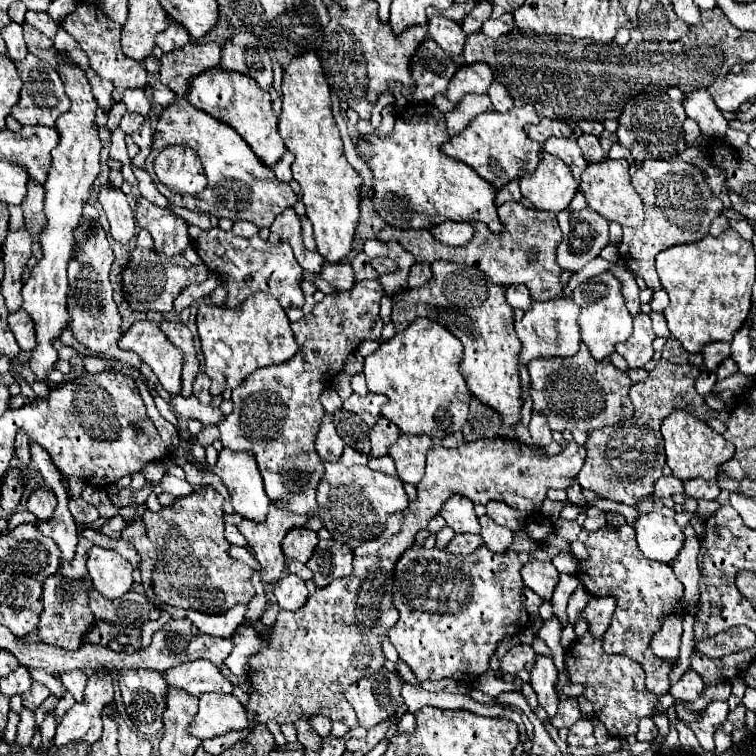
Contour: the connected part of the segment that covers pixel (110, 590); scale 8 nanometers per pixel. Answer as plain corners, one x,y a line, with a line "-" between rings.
93,545
89,551
87,569
95,589
107,599
117,599
125,595
133,585
133,565
113,549

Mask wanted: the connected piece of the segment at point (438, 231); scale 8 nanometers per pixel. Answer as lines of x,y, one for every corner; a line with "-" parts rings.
445,219
443,223
439,223
431,229
431,235
443,245
465,247
465,243
469,243
469,239
473,237
473,225
453,221
453,219

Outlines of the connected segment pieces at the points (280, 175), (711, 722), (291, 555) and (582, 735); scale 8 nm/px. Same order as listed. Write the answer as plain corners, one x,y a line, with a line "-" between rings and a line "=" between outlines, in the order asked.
285,153
283,155
283,159
281,161
277,161
277,165
273,167
273,171
275,171
275,177
279,179
279,181
291,181
293,177
291,177
291,163
293,163
293,159
295,159
295,155
293,153
=
713,701
705,711
699,713
699,717
695,721
685,721
685,725
695,733
695,737
699,739
699,743
705,751
713,751
713,747
715,747
713,735
725,723
727,713
729,713
727,701
=
297,527
291,529
283,539
283,553
287,559
297,559
301,563
307,563
307,559
313,555
313,549
317,547
319,537
315,531
=
587,717
579,719
571,729
569,729
569,737
567,743
573,747
595,747
597,741
593,737
593,725

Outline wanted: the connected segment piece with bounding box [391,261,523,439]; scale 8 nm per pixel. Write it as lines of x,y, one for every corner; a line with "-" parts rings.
435,261
431,271
433,279
425,287
417,291
401,291
393,297
391,321
397,331
403,331
415,321
415,317
427,317
453,331
465,347
461,359
463,379
477,399
489,403
489,407
501,413
503,427
499,435
513,439
513,427
519,423
519,409
523,403
519,397
521,381
517,369
517,351
521,349
521,343
515,335
513,307
505,299
507,287
493,283
485,273
469,265

